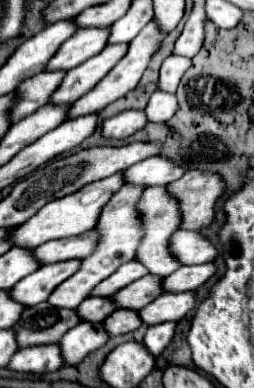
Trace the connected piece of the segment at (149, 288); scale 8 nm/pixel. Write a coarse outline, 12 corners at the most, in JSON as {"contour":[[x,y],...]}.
{"contour":[[146,275],[112,299],[120,309],[144,309],[164,293],[162,277]]}

